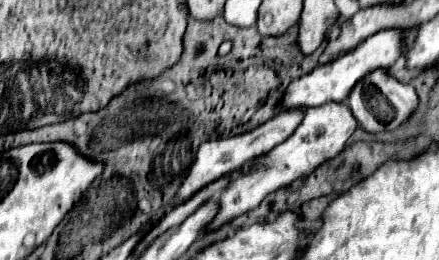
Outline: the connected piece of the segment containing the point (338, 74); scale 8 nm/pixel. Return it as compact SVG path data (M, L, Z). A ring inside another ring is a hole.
M399 28L381 30L373 36L369 36L353 52L345 52L345 54L333 58L331 62L317 66L313 72L305 74L303 78L293 80L287 86L285 96L279 100L279 110L307 110L313 106L323 106L327 102L343 102L359 80L363 80L365 76L369 76L371 72L375 72L379 68L391 68L395 64L395 60L401 54L401 40L403 40L403 30L399 30Z

